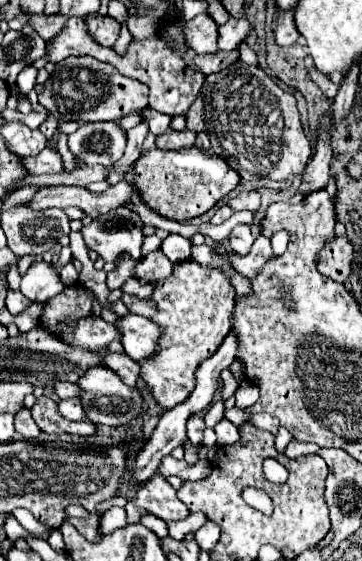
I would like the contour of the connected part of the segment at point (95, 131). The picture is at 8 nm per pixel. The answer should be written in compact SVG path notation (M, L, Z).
M115 121L79 123L79 129L69 135L69 149L87 165L109 167L121 159L125 151L125 131Z

